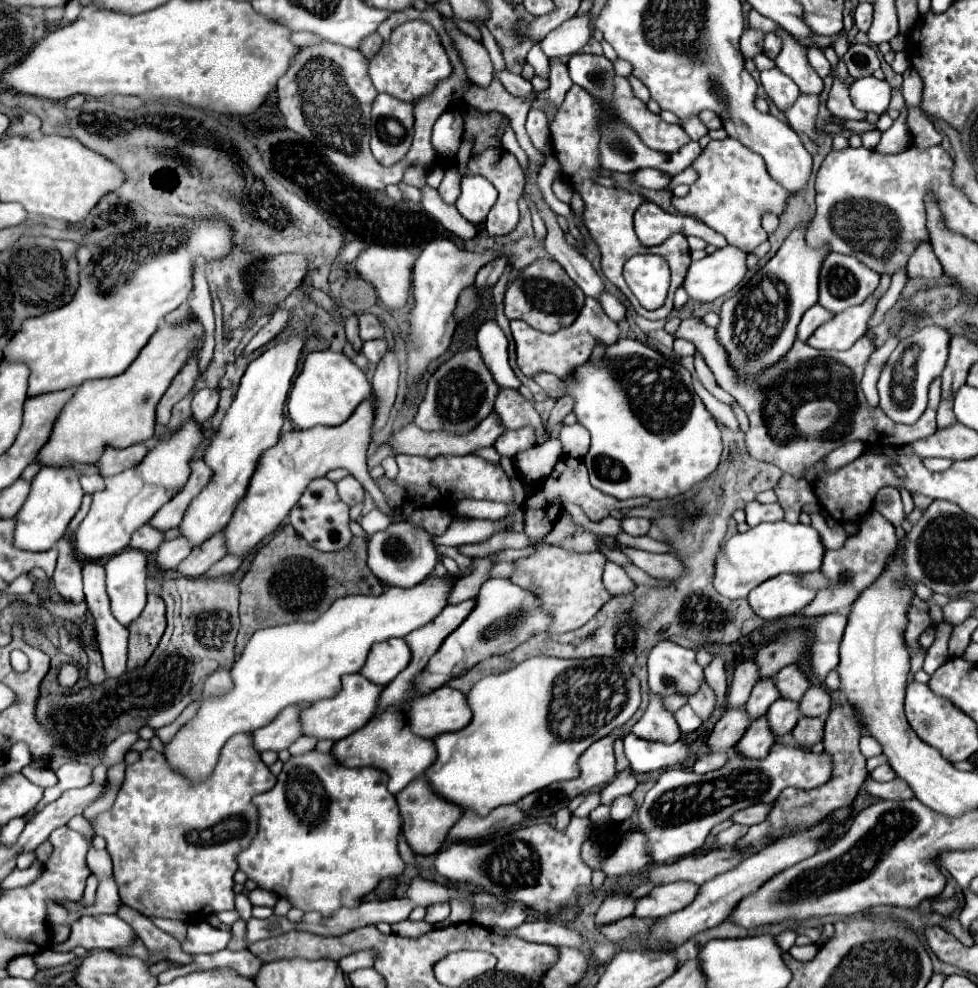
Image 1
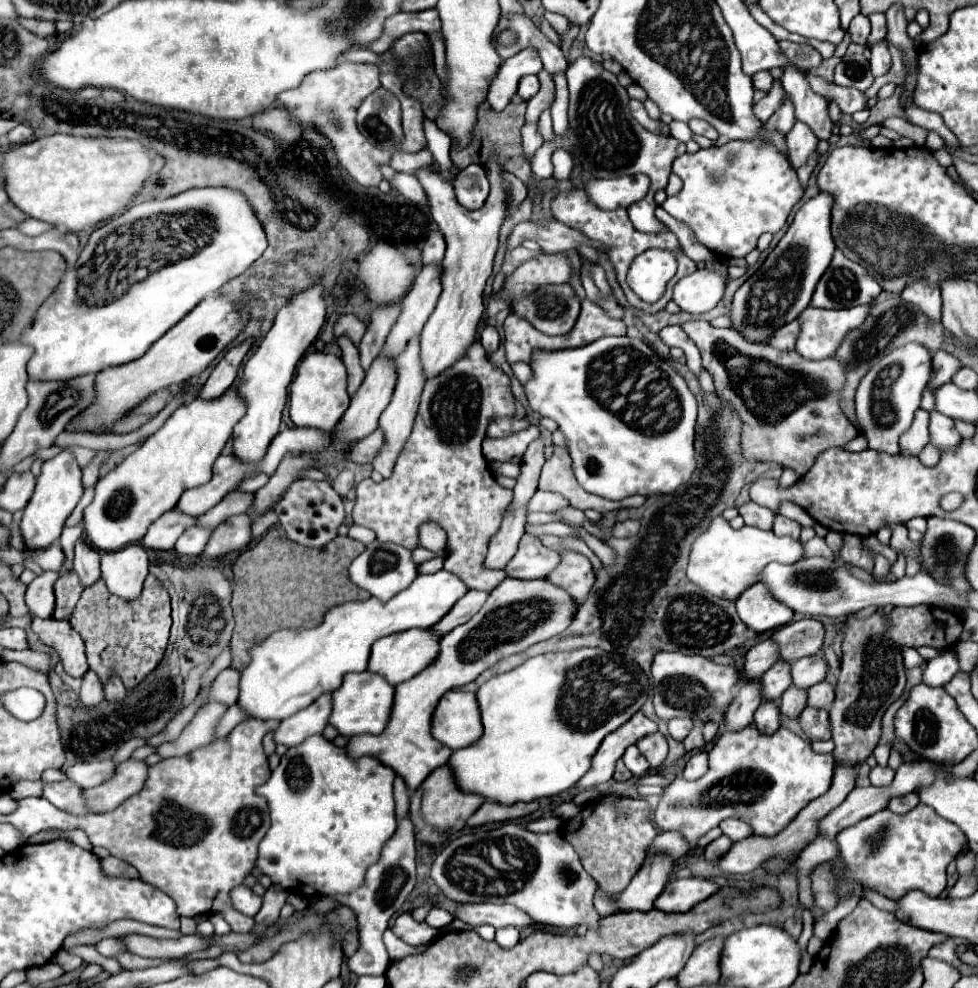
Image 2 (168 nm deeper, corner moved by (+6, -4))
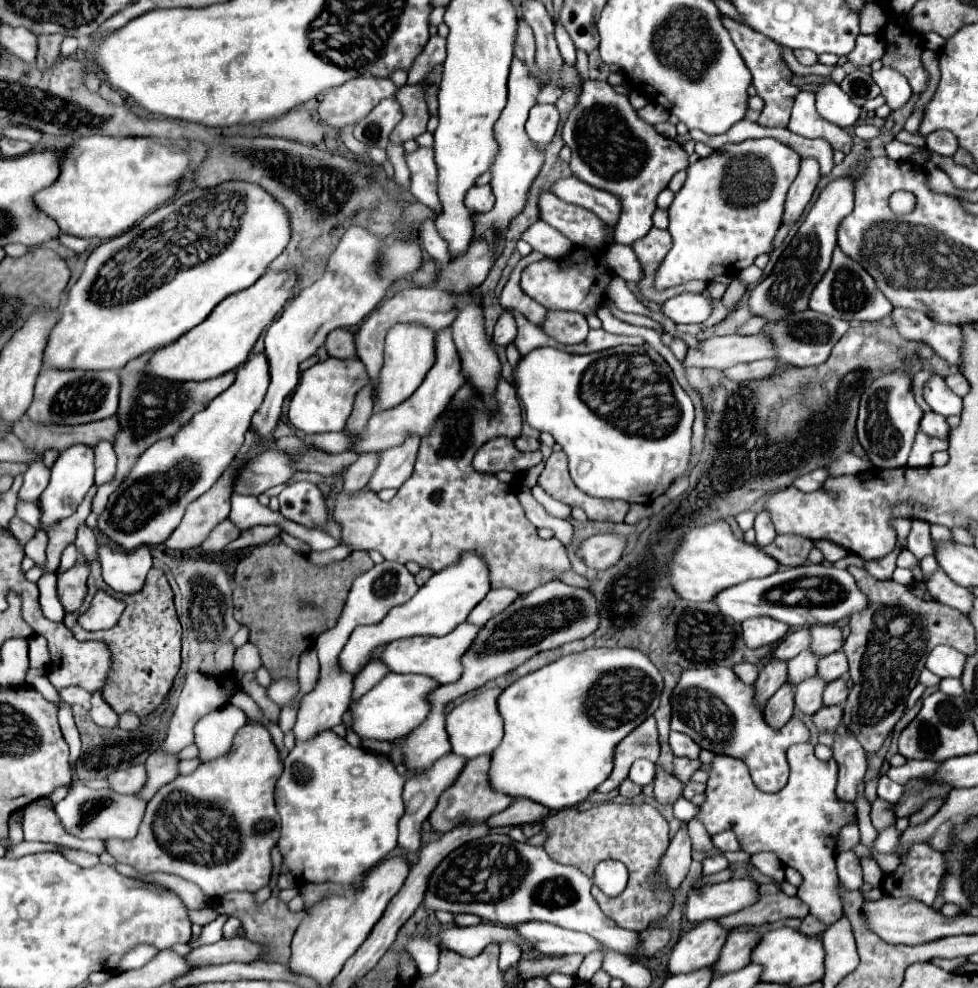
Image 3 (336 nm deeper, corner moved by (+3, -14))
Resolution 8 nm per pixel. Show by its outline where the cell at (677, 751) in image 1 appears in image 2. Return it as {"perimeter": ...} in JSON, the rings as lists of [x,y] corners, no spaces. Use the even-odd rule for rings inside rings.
{"perimeter":[[[631,746],[631,748],[625,750],[623,762],[625,762],[625,766],[633,772],[633,776],[637,776],[637,778],[649,772],[649,762],[641,756],[641,752],[639,752],[637,746]]]}

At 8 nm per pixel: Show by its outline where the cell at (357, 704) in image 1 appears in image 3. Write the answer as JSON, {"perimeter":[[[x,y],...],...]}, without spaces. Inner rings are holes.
{"perimeter":[[[386,674],[370,692],[366,692],[362,698],[350,702],[350,728],[356,732],[362,740],[400,740],[408,736],[420,722],[426,718],[430,706],[426,702],[426,694],[430,690],[438,688],[438,682],[432,682],[430,678],[416,676],[416,674]]]}

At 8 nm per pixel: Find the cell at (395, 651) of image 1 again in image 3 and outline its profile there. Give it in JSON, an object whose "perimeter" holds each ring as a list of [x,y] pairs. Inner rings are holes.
{"perimeter":[[[468,622],[456,626],[456,630],[452,630],[446,636],[414,636],[414,638],[402,638],[402,640],[394,640],[390,642],[380,660],[384,666],[388,666],[390,672],[396,674],[424,674],[432,680],[436,680],[438,684],[450,684],[456,682],[460,678],[462,666],[460,666],[460,658],[462,654],[468,650],[468,646],[472,644],[472,640],[476,638],[480,626],[472,626]]]}

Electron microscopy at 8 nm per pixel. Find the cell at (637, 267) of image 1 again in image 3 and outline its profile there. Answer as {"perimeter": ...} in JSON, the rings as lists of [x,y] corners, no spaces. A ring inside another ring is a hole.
{"perimeter":[[[760,138],[760,140],[744,140],[740,144],[726,144],[724,148],[716,150],[708,158],[700,158],[696,164],[686,168],[686,182],[682,190],[676,194],[672,206],[668,208],[670,216],[670,234],[674,240],[672,250],[658,266],[654,276],[654,288],[666,290],[688,280],[710,280],[714,276],[726,274],[736,276],[740,270],[754,264],[756,256],[774,250],[774,236],[782,224],[784,216],[784,202],[790,184],[794,182],[800,166],[800,156],[794,148],[786,146],[774,138]],[[746,156],[752,156],[760,164],[746,164]]]}

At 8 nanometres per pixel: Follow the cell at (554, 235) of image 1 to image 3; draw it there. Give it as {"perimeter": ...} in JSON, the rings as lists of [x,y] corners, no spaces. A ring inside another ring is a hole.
{"perimeter":[[[538,104],[530,110],[530,118],[526,122],[526,132],[538,146],[546,146],[558,128],[558,110],[554,104]]]}

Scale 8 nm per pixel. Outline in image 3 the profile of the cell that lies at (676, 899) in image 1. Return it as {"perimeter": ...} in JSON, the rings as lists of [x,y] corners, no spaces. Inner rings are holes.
{"perimeter":[[[744,878],[744,880],[728,880],[722,884],[704,886],[698,890],[690,890],[684,914],[690,922],[704,922],[716,920],[726,914],[734,914],[758,900],[758,886]]]}

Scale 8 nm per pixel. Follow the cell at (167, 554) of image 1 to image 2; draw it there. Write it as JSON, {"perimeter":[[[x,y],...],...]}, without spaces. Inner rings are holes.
{"perimeter":[[[193,526],[189,528],[175,544],[175,550],[179,554],[185,554],[185,556],[199,556],[205,548],[205,544],[209,542],[209,536],[211,536],[211,530],[209,528],[203,528],[203,526]]]}

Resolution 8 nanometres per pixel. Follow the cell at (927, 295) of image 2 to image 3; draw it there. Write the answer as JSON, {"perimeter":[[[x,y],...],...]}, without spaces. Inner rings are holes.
{"perimeter":[[[894,308],[892,320],[902,338],[926,342],[936,350],[936,354],[940,354],[940,358],[958,366],[960,346],[962,346],[960,326],[932,322],[928,314],[918,310],[906,310],[906,308]]]}

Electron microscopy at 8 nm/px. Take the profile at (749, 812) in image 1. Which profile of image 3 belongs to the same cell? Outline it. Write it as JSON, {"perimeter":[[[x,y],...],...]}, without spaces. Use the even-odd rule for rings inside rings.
{"perimeter":[[[720,832],[720,834],[712,836],[712,842],[714,842],[714,846],[716,846],[720,852],[740,850],[740,842],[738,842],[736,834],[732,834],[732,832]]]}

